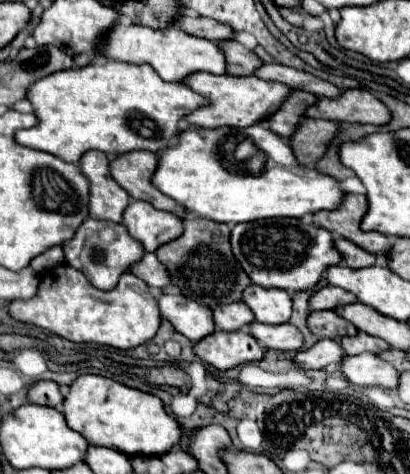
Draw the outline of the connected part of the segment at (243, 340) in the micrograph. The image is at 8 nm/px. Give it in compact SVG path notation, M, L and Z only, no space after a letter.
M245 329L231 333L215 331L209 337L197 341L195 353L199 355L199 359L219 371L227 371L243 363L261 361L265 357L257 339Z

